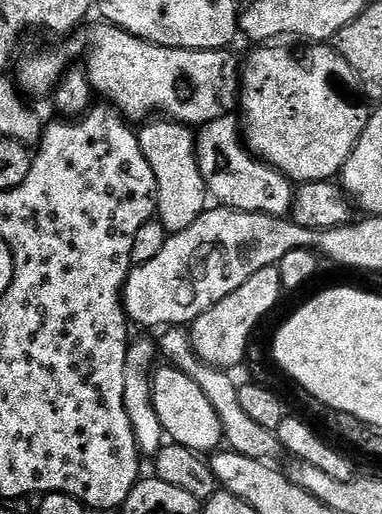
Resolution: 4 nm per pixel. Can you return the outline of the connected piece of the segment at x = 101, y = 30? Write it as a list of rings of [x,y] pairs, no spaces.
[[[99,22],[99,25],[91,32],[91,37],[87,40],[87,64],[85,63],[86,71],[91,77],[91,87],[96,93],[99,92],[104,101],[110,102],[114,107],[118,108],[128,121],[138,122],[146,121],[148,118],[154,117],[156,113],[160,117],[168,120],[175,120],[179,124],[188,126],[202,126],[213,122],[213,118],[221,118],[228,114],[234,113],[237,108],[237,101],[241,96],[241,60],[231,53],[231,50],[224,50],[222,48],[214,48],[214,50],[189,50],[188,48],[162,48],[153,42],[145,42],[136,36],[130,36],[125,30],[115,27],[113,24],[106,22]]]

